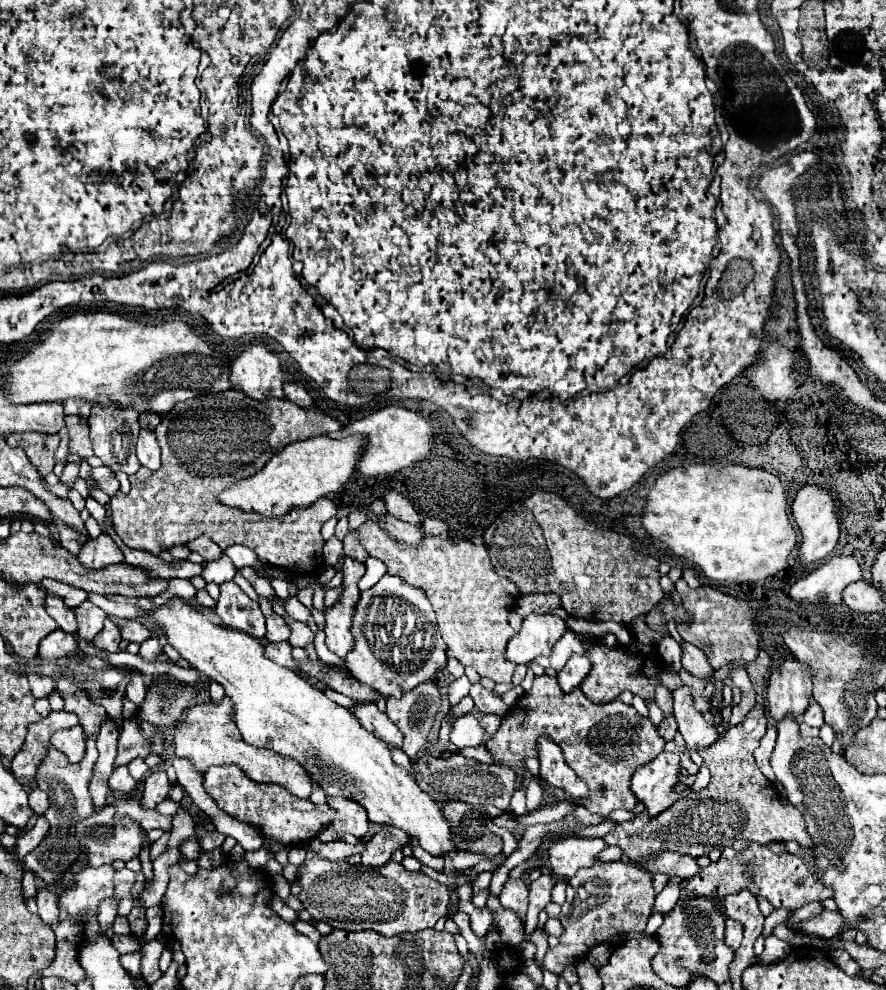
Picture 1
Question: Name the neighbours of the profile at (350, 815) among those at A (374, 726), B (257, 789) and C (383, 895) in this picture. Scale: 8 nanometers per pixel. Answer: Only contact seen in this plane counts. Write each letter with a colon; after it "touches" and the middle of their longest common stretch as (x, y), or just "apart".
A: apart
B: touches (330, 808)
C: apart

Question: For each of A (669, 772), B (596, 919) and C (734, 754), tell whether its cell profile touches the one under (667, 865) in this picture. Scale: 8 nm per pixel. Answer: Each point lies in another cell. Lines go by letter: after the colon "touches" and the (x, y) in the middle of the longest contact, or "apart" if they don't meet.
A: apart
B: touches (646, 869)
C: touches (668, 851)

